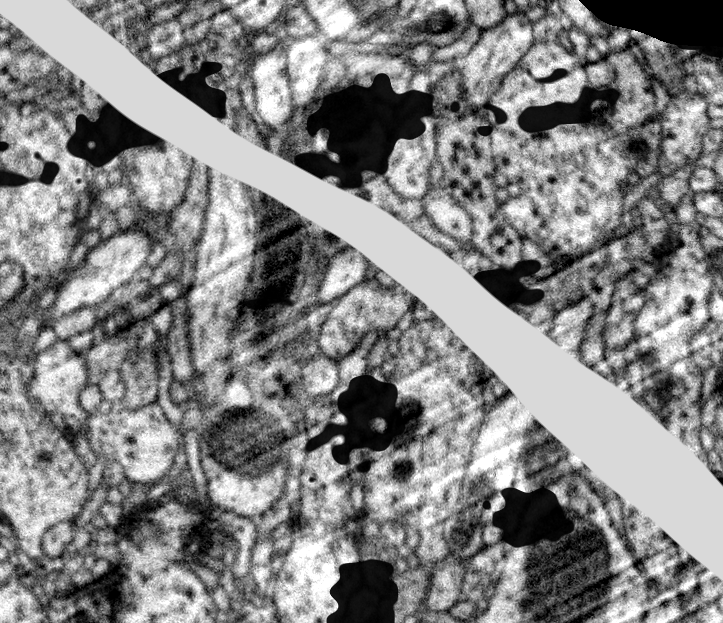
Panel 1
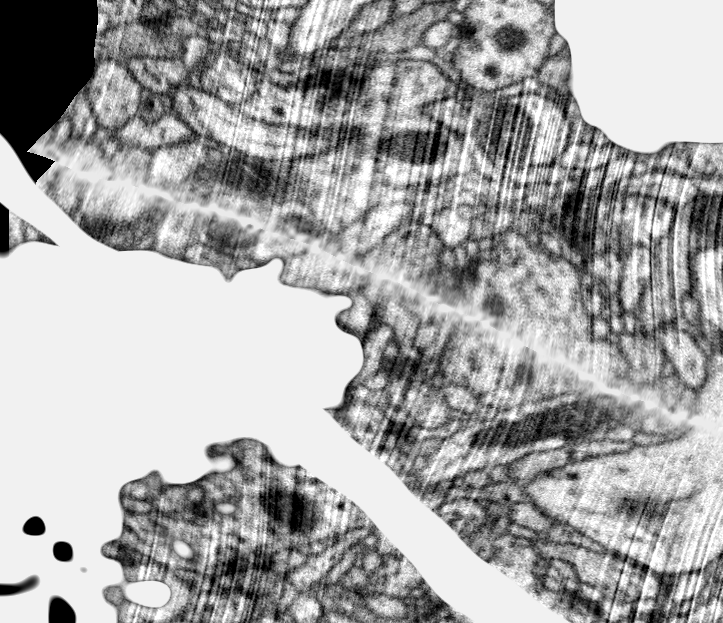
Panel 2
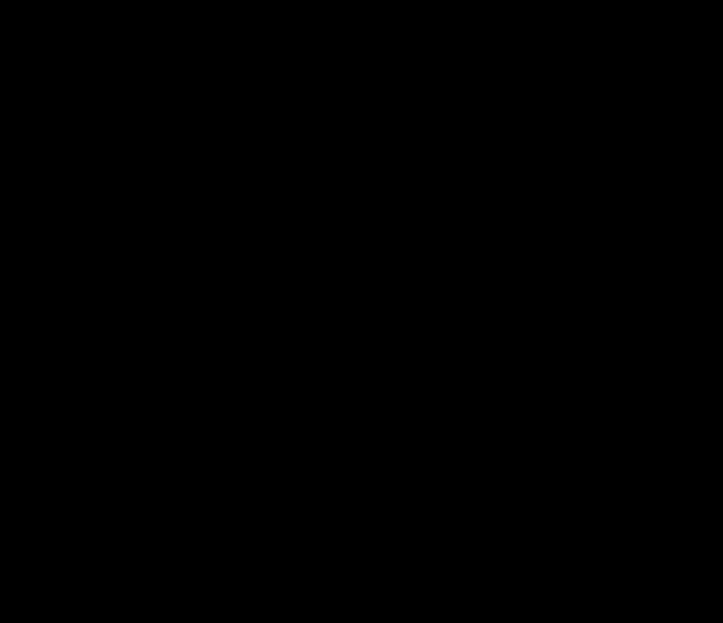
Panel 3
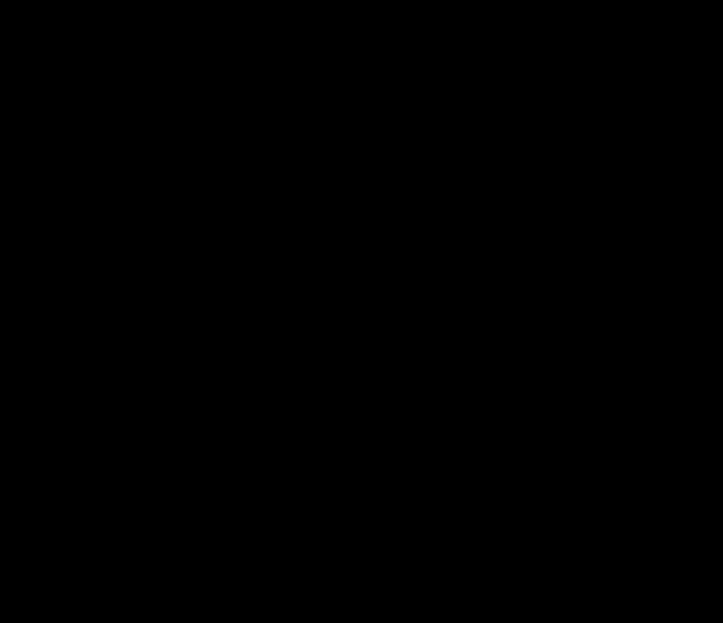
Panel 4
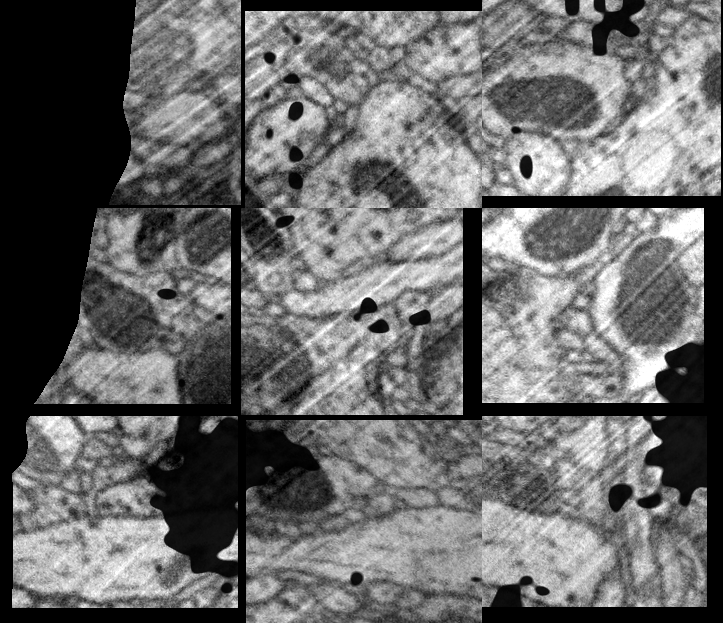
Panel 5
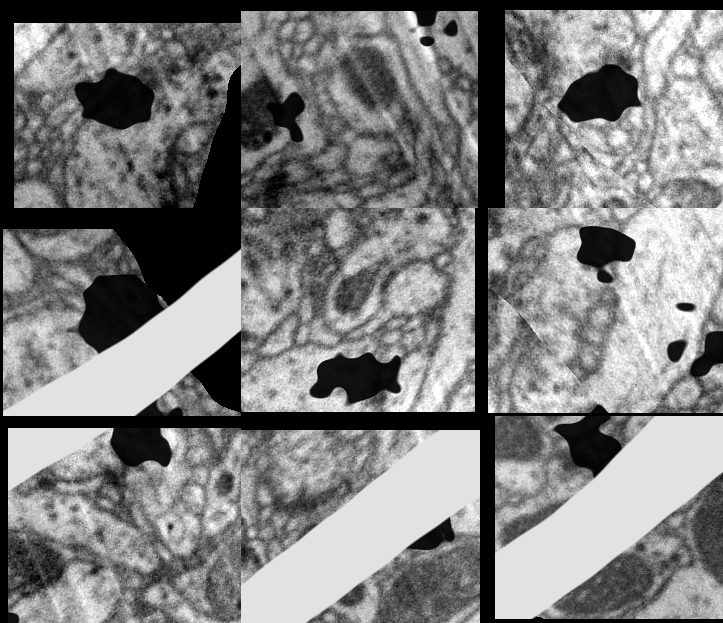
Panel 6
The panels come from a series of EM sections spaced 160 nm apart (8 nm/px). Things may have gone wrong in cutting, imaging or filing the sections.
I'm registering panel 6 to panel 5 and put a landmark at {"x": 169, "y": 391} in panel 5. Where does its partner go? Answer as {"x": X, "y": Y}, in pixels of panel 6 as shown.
{"x": 718, "y": 589}

